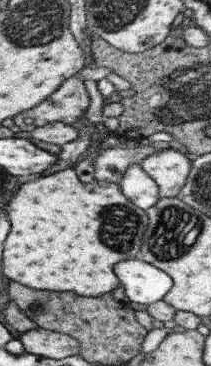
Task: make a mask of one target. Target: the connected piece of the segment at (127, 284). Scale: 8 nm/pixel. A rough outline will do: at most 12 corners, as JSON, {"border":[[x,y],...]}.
{"border":[[140,259],[120,263],[131,301],[164,300],[171,274]]}

